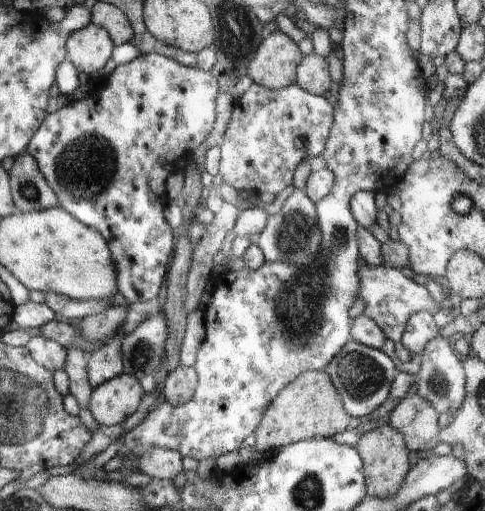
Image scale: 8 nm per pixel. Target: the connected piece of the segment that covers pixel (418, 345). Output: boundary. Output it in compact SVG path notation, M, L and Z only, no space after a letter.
M418 312L408 320L407 330L400 340L411 354L411 361L403 363L396 355L395 343L387 337L379 350L395 361L396 368L399 369L399 372L406 372L417 376L417 373L420 371L419 363L422 363L421 353L424 353L428 344L438 336L440 336L440 331L437 331L437 327L433 323L433 317L428 312Z

